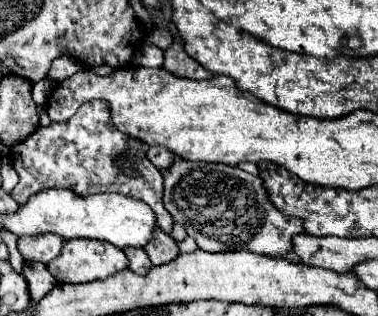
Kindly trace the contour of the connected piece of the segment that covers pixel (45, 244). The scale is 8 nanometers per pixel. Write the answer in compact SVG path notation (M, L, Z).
M57 235L25 236L17 241L17 249L25 261L39 261L47 265L59 255L63 239Z

